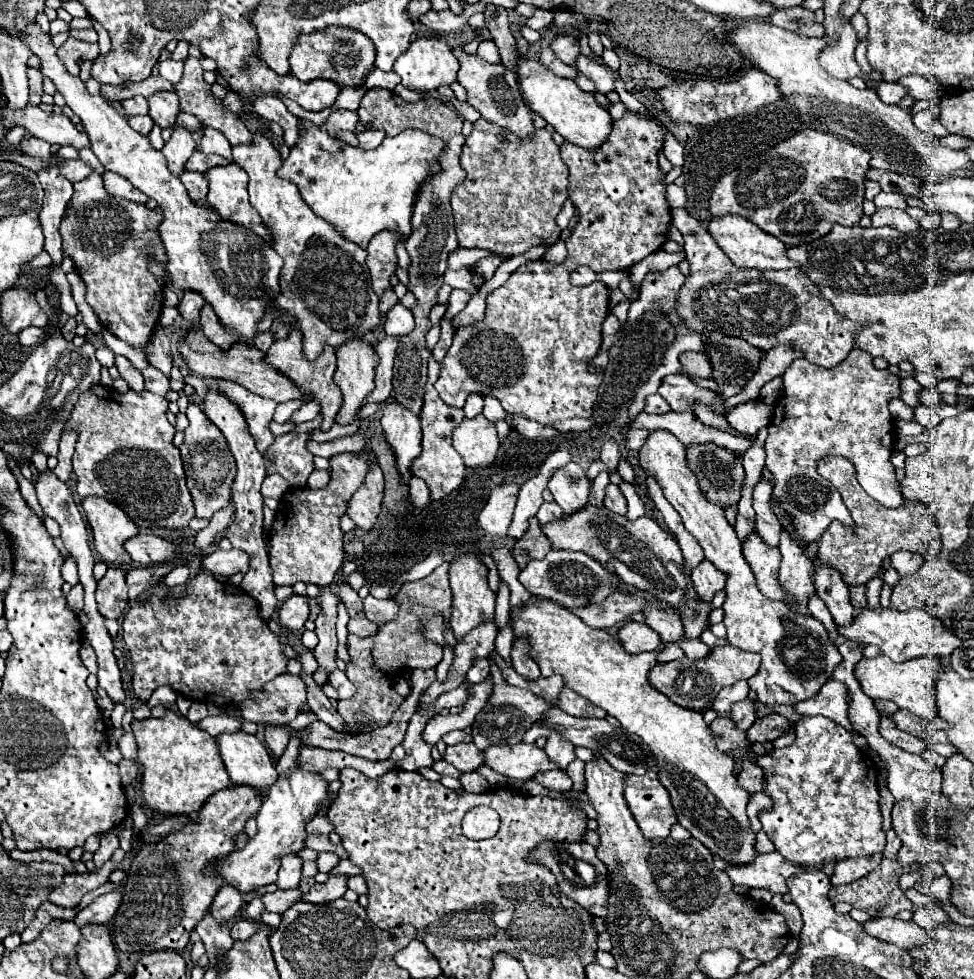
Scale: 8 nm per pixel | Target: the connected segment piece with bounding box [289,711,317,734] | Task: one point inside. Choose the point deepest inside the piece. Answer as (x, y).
(303, 719)

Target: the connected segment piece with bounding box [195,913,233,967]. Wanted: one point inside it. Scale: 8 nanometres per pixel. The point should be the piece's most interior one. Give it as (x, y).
(214, 937)

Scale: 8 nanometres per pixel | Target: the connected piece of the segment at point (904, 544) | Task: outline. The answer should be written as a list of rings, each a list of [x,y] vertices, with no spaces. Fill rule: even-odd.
[[[823,457],[817,463],[817,473],[829,479],[837,487],[845,507],[853,517],[851,527],[833,521],[833,525],[829,525],[829,529],[819,539],[819,561],[823,565],[837,569],[847,585],[865,585],[871,577],[879,573],[883,561],[891,557],[895,551],[911,551],[922,556],[927,551],[939,553],[937,527],[929,519],[929,511],[921,501],[905,499],[905,505],[901,507],[893,507],[893,509],[883,507],[861,489],[855,477],[855,467],[845,457]]]

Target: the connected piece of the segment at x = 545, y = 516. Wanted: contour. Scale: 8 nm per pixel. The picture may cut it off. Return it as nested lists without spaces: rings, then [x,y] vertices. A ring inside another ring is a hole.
[[[551,501],[551,503],[543,503],[541,505],[541,509],[537,511],[537,519],[539,519],[539,523],[553,523],[553,521],[557,521],[557,519],[561,519],[563,517],[563,509],[555,503],[555,501]]]

